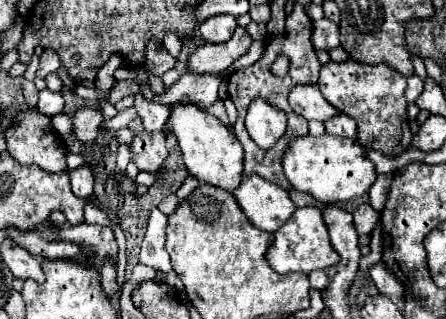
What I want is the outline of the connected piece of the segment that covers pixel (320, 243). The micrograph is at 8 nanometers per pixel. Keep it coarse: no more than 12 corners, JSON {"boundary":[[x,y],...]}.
{"boundary":[[297,208],[267,260],[279,274],[337,264],[321,210]]}

